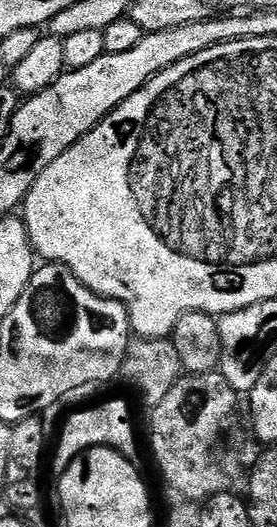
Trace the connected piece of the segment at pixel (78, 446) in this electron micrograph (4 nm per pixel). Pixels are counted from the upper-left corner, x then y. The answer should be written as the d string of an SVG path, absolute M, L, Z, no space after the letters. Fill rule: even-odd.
M111 397L100 405L91 405L88 409L77 410L76 413L68 412L61 422L57 440L59 442L56 445L54 442L53 452L49 457L49 469L52 469L55 475L63 474L69 463L73 463L73 459L88 453L90 449L115 449L125 459L129 459L129 463L136 466L141 461L139 437L135 434L135 421L131 418L131 405L119 397Z

